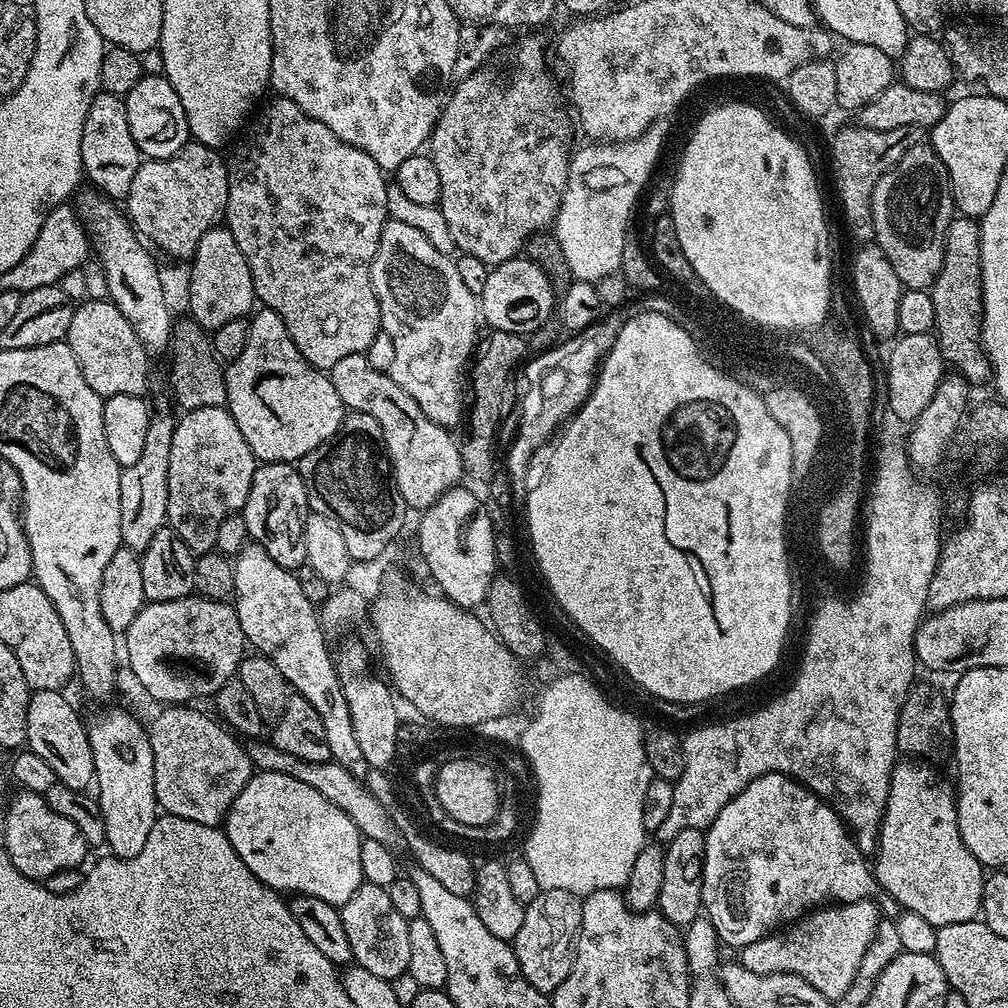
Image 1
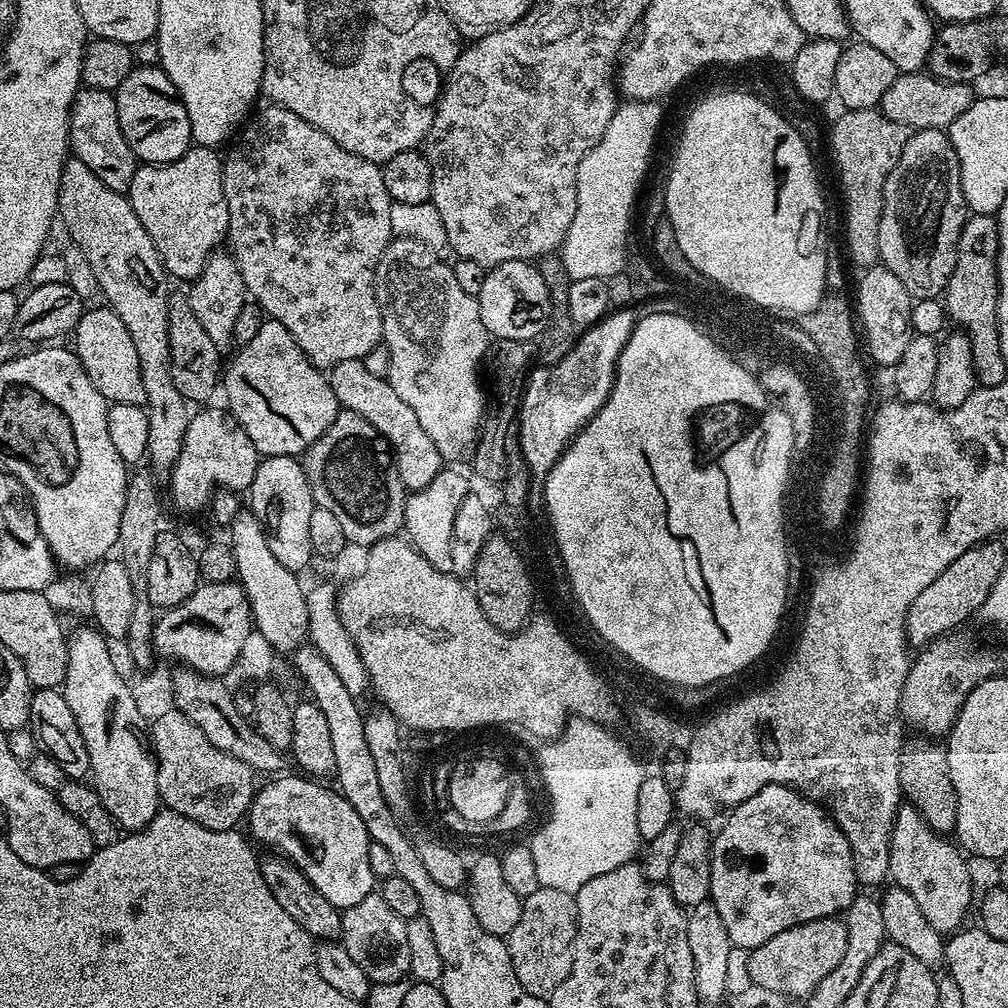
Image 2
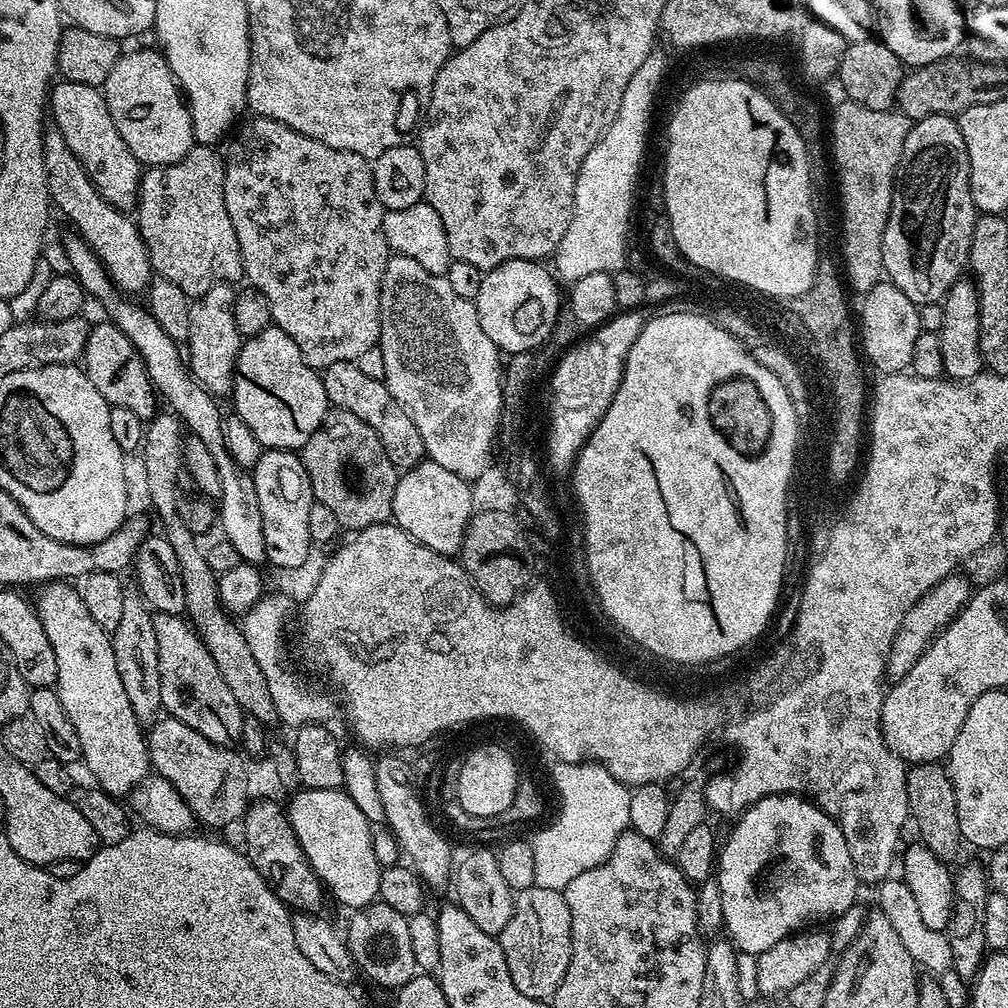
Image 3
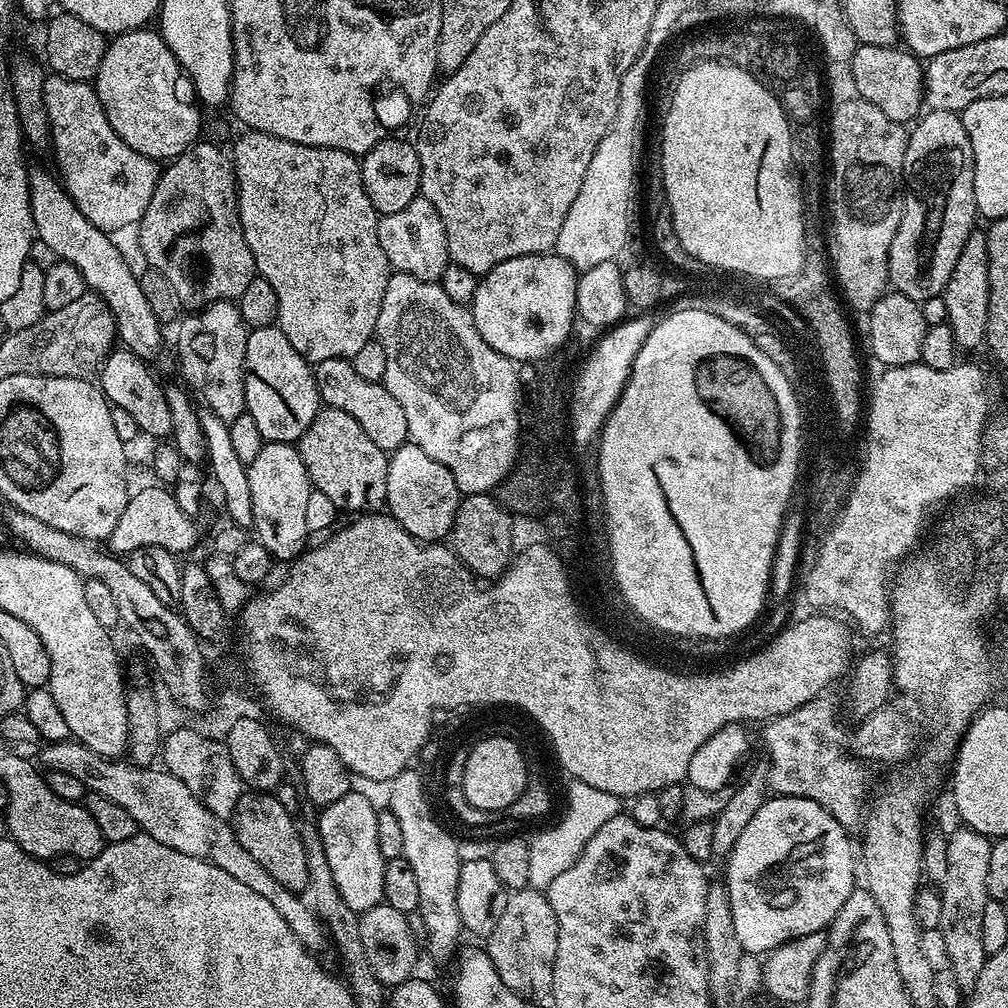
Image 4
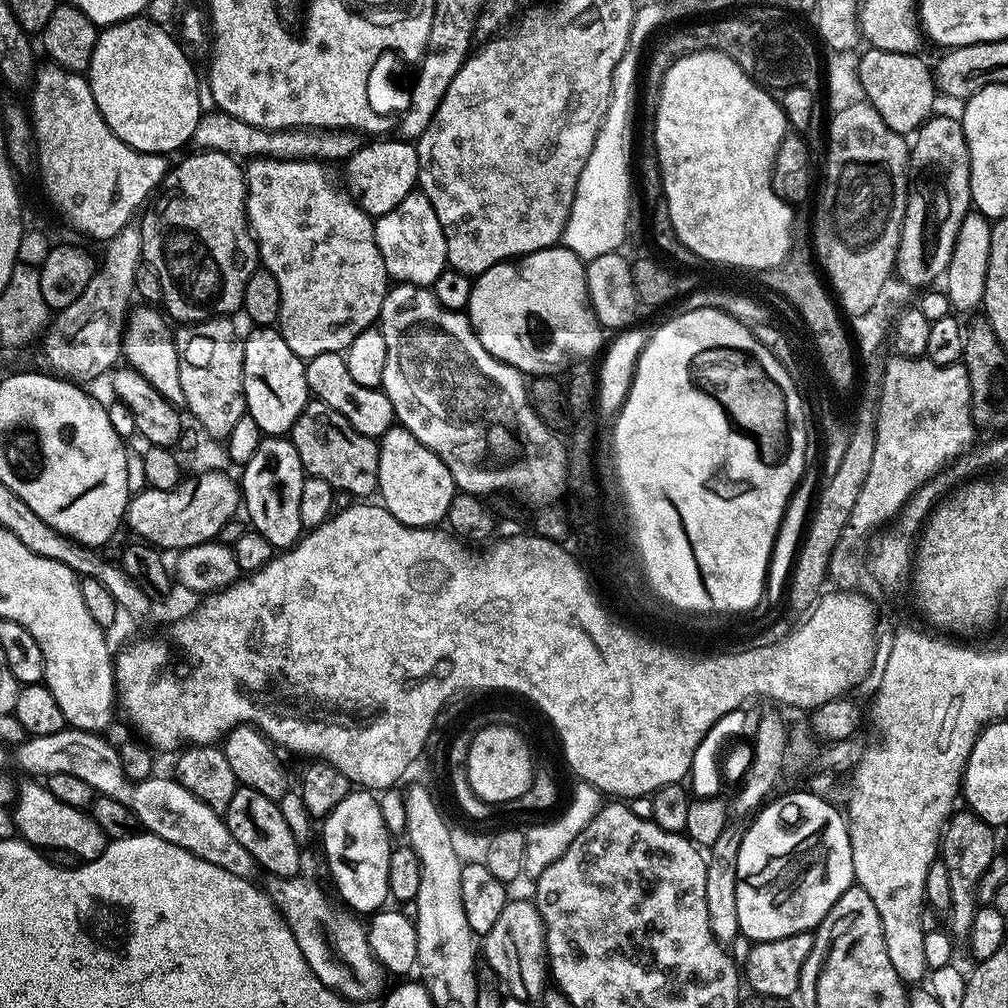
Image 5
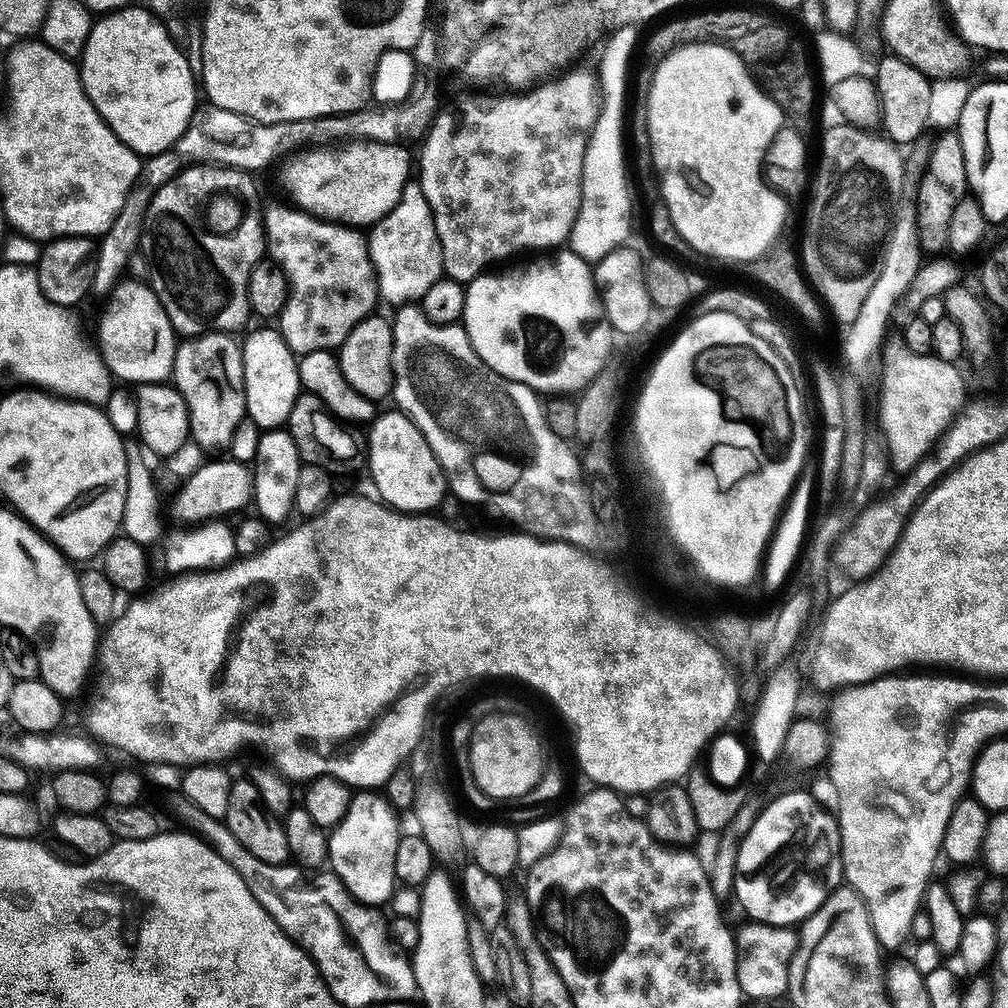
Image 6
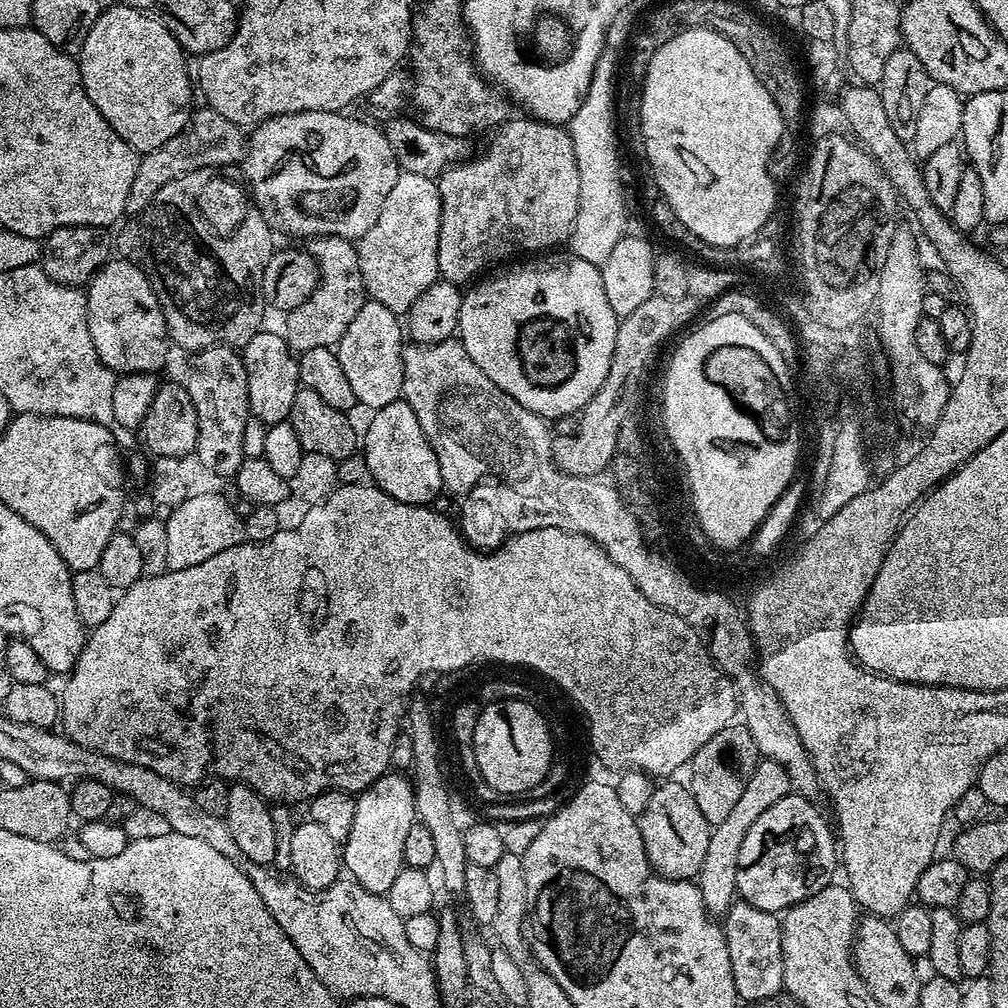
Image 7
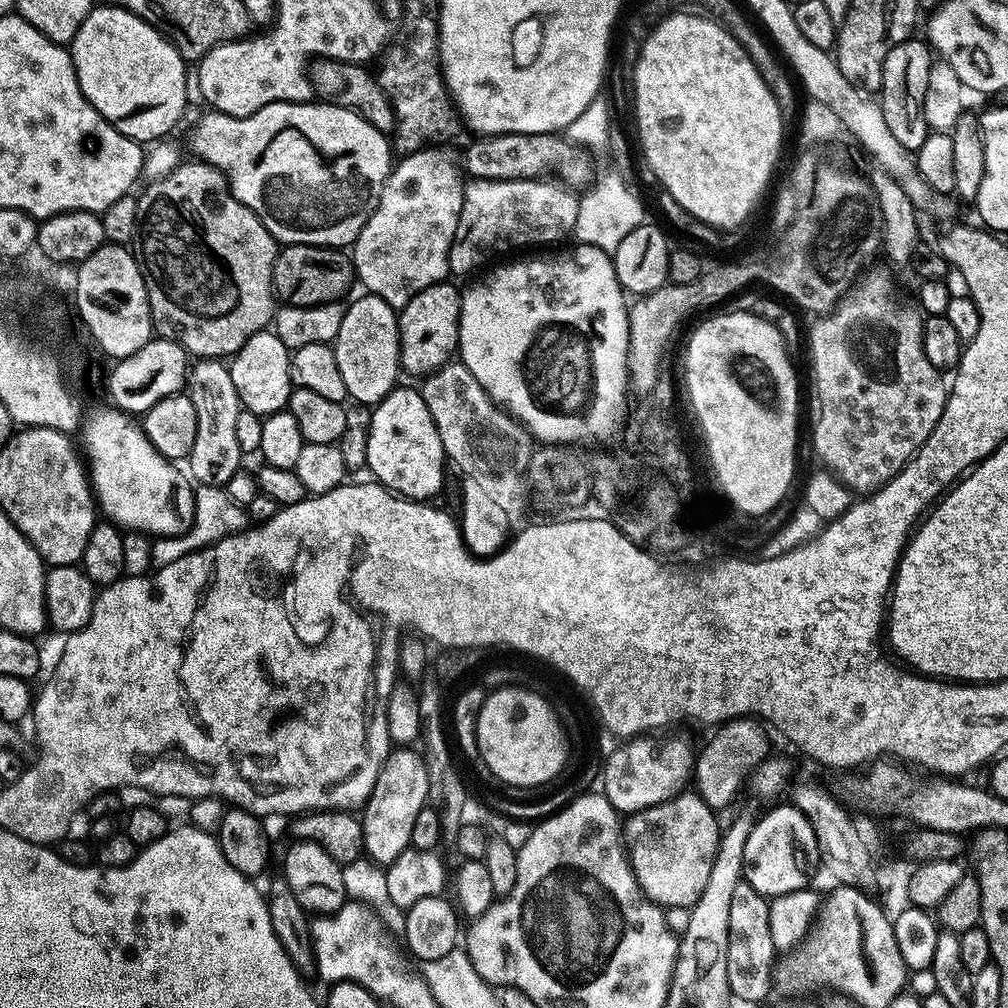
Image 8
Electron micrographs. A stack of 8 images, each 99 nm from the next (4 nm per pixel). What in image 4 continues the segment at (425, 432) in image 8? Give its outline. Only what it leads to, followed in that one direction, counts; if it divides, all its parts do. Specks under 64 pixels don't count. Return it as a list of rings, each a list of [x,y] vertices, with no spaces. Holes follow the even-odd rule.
[[[411,442],[398,446],[388,457],[386,474],[386,508],[392,519],[398,521],[412,537],[421,542],[440,542],[451,533],[455,511],[462,493],[454,474],[434,462],[426,450]]]

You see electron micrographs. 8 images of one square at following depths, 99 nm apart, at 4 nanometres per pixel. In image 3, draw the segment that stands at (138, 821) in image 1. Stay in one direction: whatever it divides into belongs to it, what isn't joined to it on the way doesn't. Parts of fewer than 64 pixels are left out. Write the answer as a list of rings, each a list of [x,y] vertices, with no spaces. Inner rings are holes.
[[[48,582],[34,596],[36,613],[42,618],[46,638],[54,646],[58,662],[58,678],[54,685],[62,707],[70,714],[74,730],[78,730],[80,755],[88,763],[97,785],[111,796],[124,798],[149,775],[148,742],[142,726],[136,721],[130,698],[118,678],[118,662],[114,662],[112,637],[90,618],[82,598],[68,582]]]

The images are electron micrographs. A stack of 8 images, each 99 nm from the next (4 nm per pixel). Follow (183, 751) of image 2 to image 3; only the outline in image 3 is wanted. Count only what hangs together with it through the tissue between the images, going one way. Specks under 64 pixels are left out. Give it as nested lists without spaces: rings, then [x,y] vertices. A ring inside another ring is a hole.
[[[161,718],[147,729],[148,758],[155,775],[166,778],[190,806],[193,817],[208,828],[224,828],[241,819],[248,809],[250,768],[231,747],[208,741],[206,737],[171,718]]]

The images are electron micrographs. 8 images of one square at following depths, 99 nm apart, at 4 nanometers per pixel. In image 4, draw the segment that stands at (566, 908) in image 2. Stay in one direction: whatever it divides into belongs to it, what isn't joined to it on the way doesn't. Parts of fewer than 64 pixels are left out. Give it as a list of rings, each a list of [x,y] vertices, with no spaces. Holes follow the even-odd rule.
[[[530,887],[513,891],[508,897],[506,911],[503,912],[498,926],[494,926],[494,934],[490,934],[486,938],[486,951],[498,970],[498,978],[502,978],[502,982],[506,982],[506,986],[510,986],[510,990],[514,990],[514,994],[523,996],[525,1000],[535,1000],[537,1002],[543,1001],[543,996],[544,999],[551,997],[552,987],[554,986],[554,958],[558,954],[558,922],[554,918],[554,910],[550,910],[550,902],[548,901],[547,895],[543,891]]]

